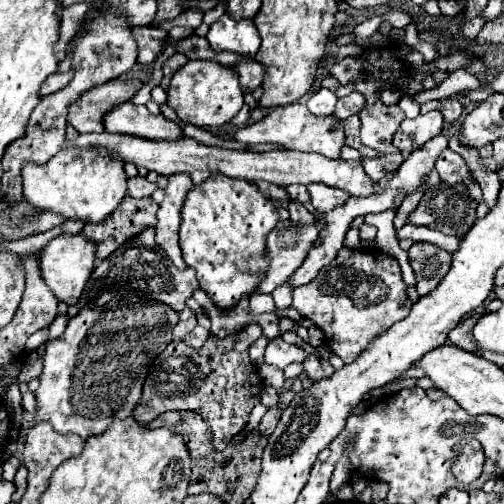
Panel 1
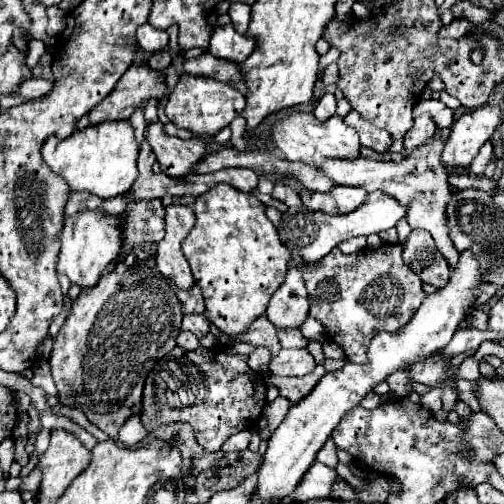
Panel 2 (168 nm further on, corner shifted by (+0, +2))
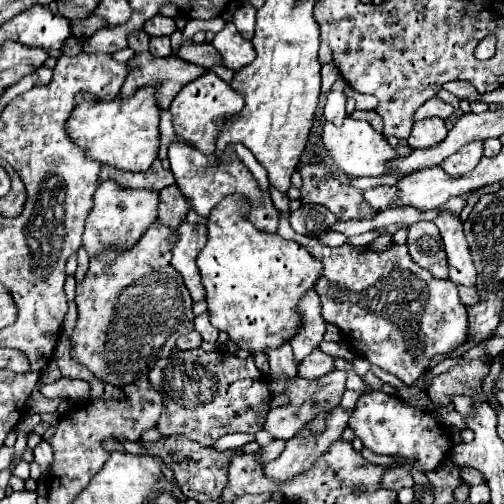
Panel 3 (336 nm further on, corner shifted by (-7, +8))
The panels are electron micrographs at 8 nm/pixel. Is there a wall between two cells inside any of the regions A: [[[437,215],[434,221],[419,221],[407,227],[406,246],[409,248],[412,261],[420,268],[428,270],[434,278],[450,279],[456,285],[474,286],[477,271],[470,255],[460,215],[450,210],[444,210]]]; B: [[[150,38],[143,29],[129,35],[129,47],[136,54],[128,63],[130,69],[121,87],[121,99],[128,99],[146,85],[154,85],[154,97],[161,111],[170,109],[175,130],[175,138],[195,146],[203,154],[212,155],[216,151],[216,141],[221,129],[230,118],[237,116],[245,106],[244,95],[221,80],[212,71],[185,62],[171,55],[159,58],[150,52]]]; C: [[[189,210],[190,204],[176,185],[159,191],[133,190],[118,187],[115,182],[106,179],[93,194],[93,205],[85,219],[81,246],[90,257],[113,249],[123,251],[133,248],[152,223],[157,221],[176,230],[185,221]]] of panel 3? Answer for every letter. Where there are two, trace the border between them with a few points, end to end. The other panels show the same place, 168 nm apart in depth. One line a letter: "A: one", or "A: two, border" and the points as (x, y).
A: two, border (433, 221), (443, 241), (449, 278)
B: two, border (207, 71), (189, 81), (171, 100), (169, 108)
C: two, border (157, 191), (157, 206), (157, 220)

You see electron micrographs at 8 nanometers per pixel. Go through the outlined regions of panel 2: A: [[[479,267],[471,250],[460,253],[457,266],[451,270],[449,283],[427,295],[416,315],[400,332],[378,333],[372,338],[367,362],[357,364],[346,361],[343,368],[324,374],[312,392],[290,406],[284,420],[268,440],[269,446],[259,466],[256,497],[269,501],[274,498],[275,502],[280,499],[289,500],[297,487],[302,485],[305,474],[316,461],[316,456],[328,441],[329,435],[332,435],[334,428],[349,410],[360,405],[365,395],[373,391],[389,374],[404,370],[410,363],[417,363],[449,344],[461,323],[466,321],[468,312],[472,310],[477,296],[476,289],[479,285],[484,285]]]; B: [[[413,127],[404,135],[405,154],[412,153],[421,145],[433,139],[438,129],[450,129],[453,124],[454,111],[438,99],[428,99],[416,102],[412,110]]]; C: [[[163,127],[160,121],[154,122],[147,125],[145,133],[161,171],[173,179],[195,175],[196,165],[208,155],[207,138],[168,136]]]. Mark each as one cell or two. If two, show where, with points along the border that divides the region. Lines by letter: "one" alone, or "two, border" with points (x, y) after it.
A: one
B: two, border (414, 117), (421, 113), (426, 113), (438, 128)
C: one

